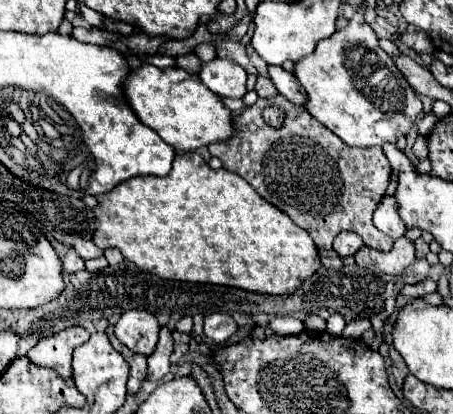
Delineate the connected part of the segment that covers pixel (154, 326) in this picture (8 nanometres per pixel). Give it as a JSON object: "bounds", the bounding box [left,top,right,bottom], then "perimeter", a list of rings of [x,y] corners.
{"bounds":[115,310,159,356],"perimeter":[[[131,310],[125,312],[115,324],[115,336],[129,350],[149,356],[159,340],[159,322],[155,316],[151,316],[151,312]]]}

